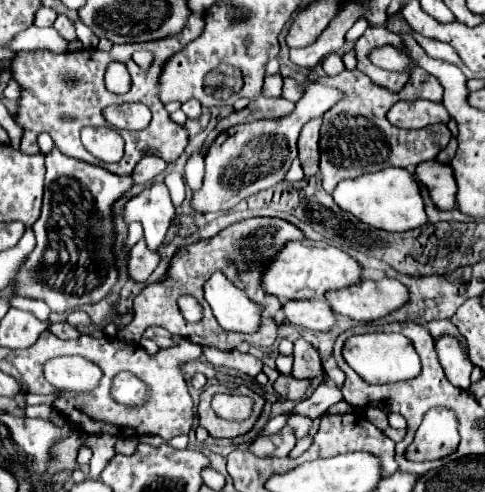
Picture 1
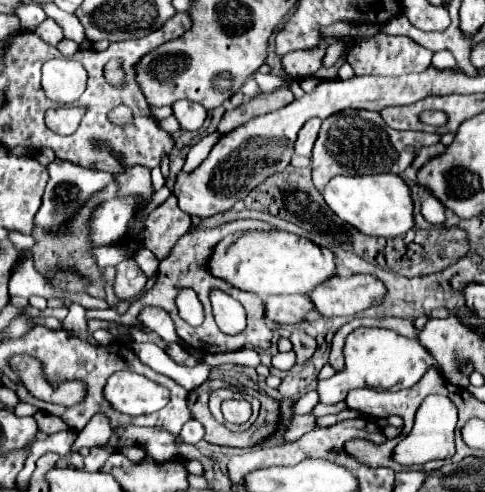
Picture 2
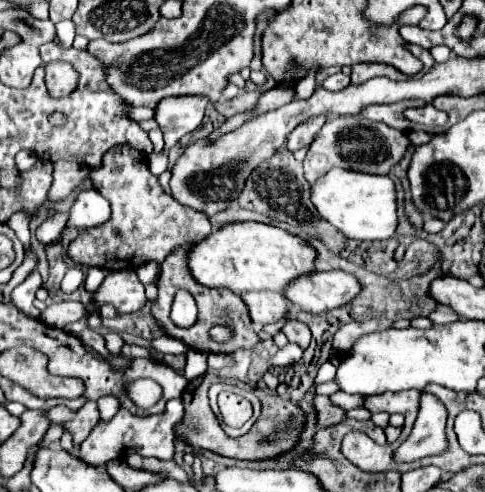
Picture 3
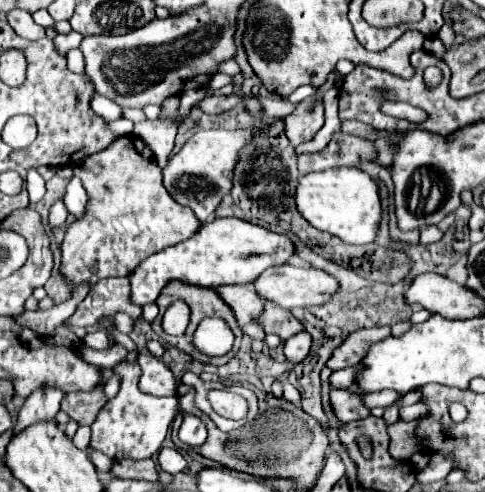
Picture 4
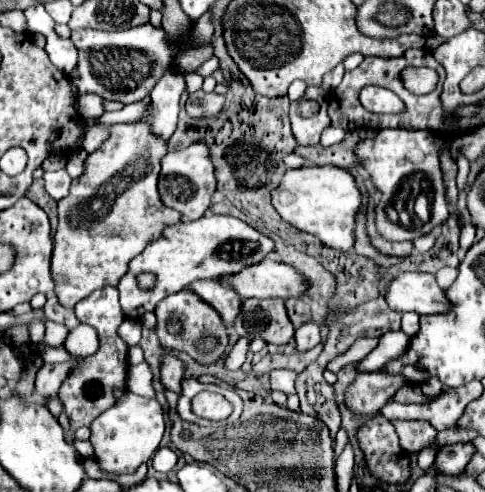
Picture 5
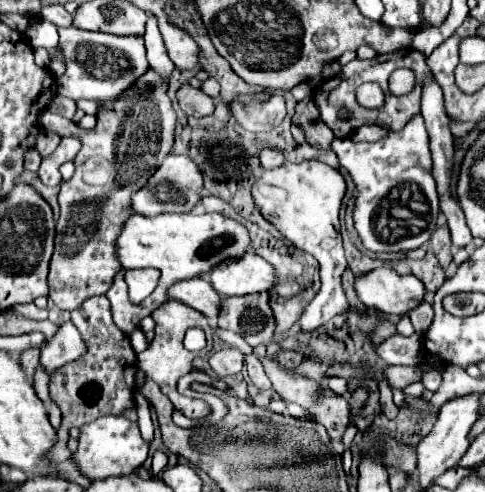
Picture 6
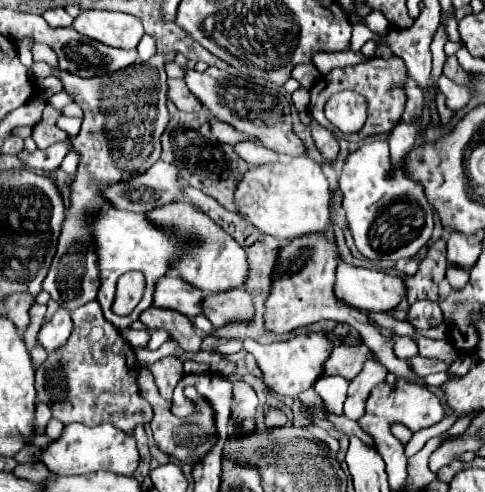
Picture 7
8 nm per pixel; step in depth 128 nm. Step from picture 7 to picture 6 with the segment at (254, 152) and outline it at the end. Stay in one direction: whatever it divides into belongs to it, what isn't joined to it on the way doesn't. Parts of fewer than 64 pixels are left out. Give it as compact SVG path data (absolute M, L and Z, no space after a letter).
M262 150L260 152L260 166L262 168L278 168L284 162L282 154L274 152L274 150Z

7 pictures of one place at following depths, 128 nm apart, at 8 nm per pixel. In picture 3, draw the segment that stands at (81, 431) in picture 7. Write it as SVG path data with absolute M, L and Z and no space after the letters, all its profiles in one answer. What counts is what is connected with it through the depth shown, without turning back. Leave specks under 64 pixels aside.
M180 398L168 400L166 410L162 414L150 414L150 416L136 416L128 408L120 408L114 418L110 420L100 420L90 436L80 444L78 456L88 462L88 464L106 464L110 460L126 458L130 454L140 454L140 456L154 456L160 460L170 460L174 456L174 424L182 420L184 416L184 406Z

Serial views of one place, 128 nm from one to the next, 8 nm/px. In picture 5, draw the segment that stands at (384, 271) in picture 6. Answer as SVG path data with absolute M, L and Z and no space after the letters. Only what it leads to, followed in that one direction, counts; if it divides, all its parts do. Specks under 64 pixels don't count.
M400 272L386 288L384 300L394 312L438 314L448 310L448 298L432 274Z

